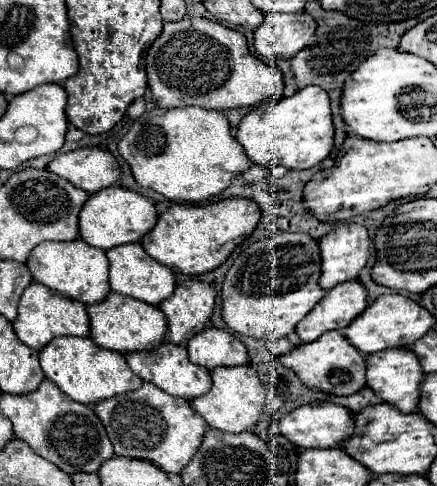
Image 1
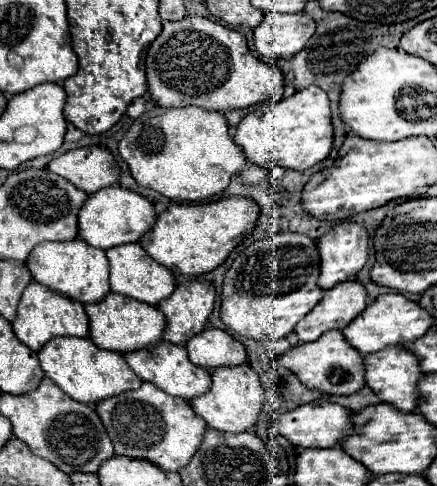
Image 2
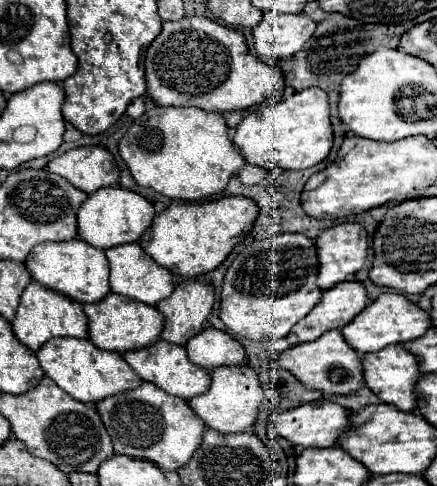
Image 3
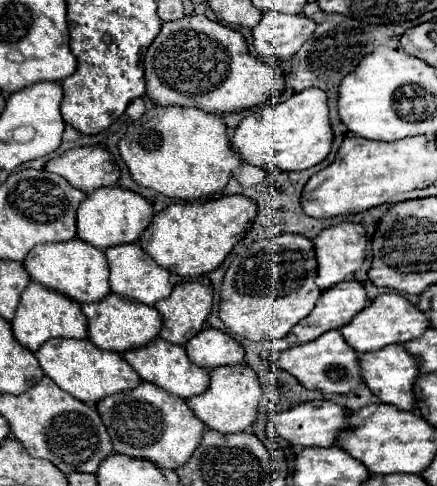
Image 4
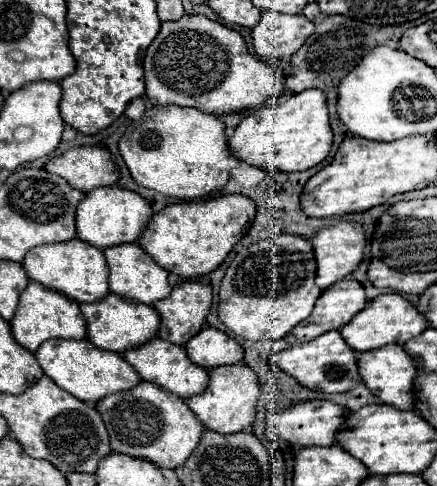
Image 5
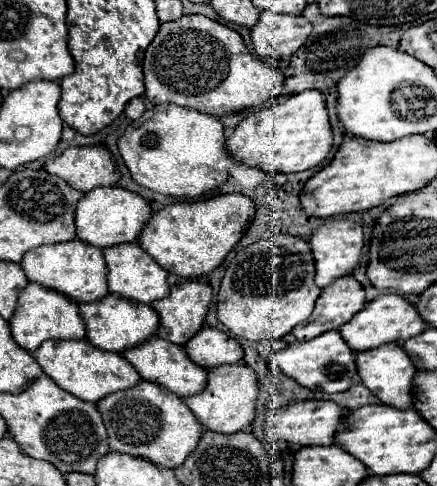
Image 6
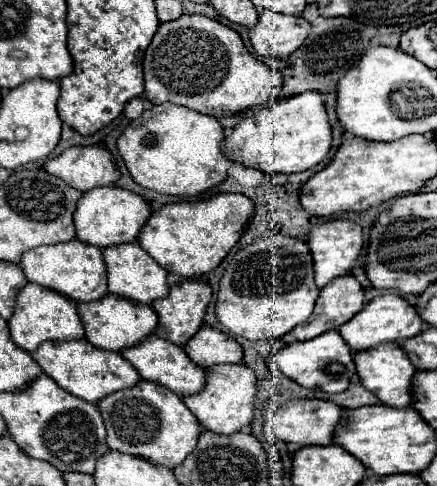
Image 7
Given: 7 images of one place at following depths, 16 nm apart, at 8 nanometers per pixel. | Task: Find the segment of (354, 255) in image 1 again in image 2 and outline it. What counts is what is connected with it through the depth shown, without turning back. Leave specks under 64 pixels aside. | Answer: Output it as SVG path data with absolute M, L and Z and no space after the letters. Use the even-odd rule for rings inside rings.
M342 222L328 232L324 232L318 240L316 246L320 248L320 288L330 290L332 286L344 282L344 280L354 280L356 274L362 270L362 266L368 260L368 232L364 226L356 222Z

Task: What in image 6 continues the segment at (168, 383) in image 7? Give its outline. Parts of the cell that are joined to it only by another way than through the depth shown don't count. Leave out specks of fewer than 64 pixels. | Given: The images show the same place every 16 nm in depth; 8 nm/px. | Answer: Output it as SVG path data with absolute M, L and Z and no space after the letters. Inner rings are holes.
M150 336L146 342L124 350L122 356L136 368L136 372L140 374L142 380L160 384L160 386L168 388L170 392L174 392L182 398L198 394L206 388L206 370L200 368L198 364L192 364L192 360L188 360L182 346L176 346L176 344L172 344L168 340L162 340L158 336Z

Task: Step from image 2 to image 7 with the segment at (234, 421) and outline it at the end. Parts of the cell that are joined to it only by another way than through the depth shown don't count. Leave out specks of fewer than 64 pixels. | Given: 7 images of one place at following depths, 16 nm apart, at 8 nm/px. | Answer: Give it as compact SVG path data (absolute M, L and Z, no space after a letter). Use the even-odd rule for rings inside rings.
M218 364L206 370L206 386L198 394L182 396L184 404L194 412L198 422L216 434L230 436L250 426L254 418L254 396L256 396L256 374L244 364Z

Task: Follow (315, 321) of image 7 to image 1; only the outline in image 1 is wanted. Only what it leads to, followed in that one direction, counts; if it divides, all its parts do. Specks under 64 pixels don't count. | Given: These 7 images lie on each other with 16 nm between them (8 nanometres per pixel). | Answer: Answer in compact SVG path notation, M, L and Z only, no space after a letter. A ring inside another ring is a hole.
M358 280L344 282L328 290L320 304L316 304L316 308L312 308L312 312L308 312L294 330L300 342L314 342L328 330L344 332L344 328L360 316L366 306L366 288Z

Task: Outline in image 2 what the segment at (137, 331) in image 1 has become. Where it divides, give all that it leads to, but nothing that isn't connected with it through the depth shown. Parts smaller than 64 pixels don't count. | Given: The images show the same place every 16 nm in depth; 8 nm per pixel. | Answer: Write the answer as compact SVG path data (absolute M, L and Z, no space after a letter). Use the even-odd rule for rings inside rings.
M110 292L102 302L88 304L84 306L84 310L90 320L90 340L104 350L116 350L120 354L126 354L132 350L152 348L152 344L158 344L162 340L166 322L162 312L150 304Z

